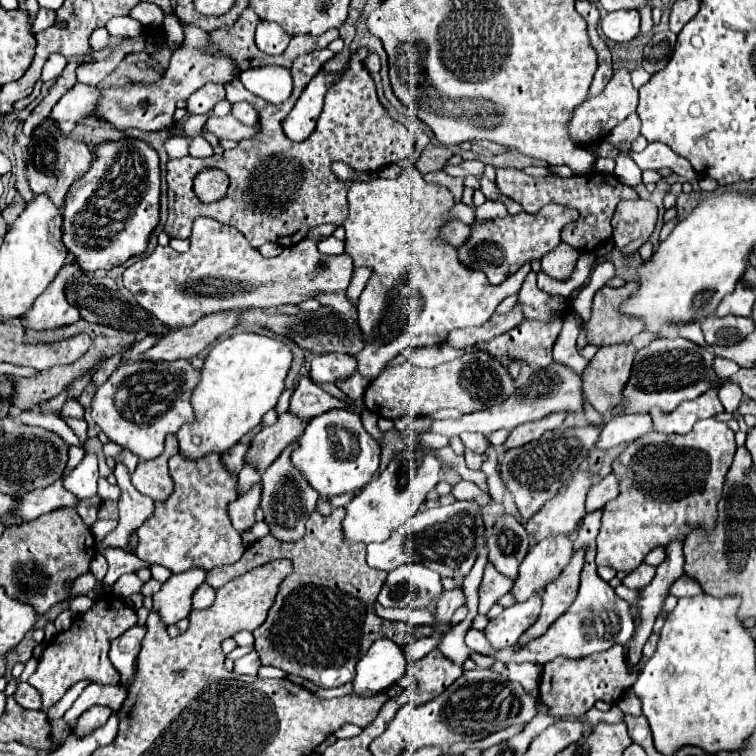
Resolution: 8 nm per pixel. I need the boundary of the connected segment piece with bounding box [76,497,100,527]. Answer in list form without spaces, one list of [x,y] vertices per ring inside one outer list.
[[[92,497],[90,501],[84,501],[84,503],[80,503],[76,507],[76,511],[82,515],[82,519],[84,519],[84,523],[88,527],[92,527],[96,523],[96,519],[98,519],[98,515],[96,515],[96,505],[98,503],[100,503],[100,497]]]

